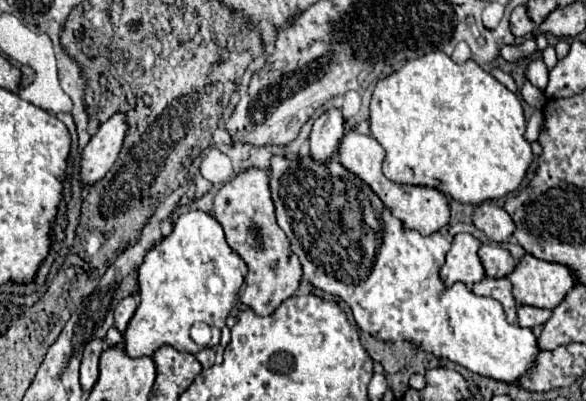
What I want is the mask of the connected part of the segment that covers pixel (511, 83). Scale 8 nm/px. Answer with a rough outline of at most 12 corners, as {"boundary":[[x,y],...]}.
{"boundary":[[499,68],[491,71],[507,89],[517,92],[518,88],[510,74]]}

